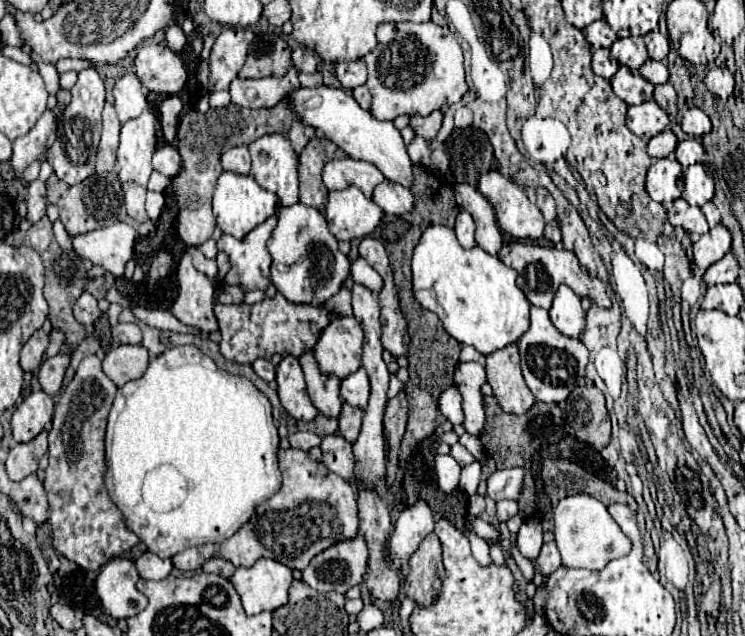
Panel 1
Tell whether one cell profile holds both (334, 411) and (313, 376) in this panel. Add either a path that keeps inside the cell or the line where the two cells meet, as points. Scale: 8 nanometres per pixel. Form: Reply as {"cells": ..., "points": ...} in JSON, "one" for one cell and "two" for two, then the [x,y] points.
{"cells":"one","points":[[328,400]]}

